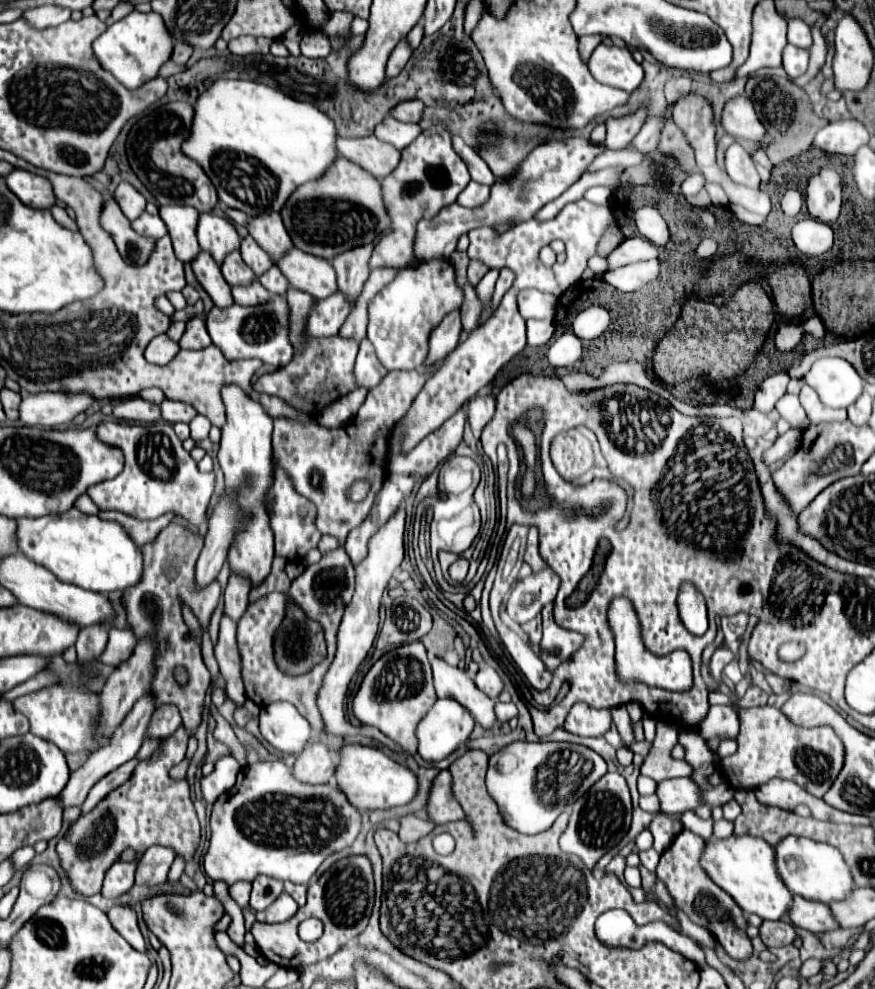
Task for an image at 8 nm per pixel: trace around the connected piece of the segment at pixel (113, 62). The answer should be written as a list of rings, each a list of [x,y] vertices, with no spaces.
[[[132,11],[118,23],[110,25],[96,41],[94,41],[94,53],[98,57],[98,63],[104,71],[112,73],[126,89],[138,89],[144,83],[152,81],[160,67],[170,59],[172,53],[172,41],[166,33],[166,27],[162,25],[162,17],[158,13],[138,13]]]

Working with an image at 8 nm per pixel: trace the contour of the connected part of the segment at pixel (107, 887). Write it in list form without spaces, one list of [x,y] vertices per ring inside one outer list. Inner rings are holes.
[[[116,861],[116,863],[106,871],[102,895],[104,895],[106,899],[116,899],[116,897],[128,893],[128,891],[132,889],[132,885],[134,885],[134,869],[136,869],[136,863]]]

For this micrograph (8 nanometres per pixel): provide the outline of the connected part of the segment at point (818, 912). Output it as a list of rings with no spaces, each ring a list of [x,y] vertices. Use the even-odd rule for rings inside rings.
[[[794,897],[794,909],[790,909],[788,915],[796,927],[808,929],[812,933],[840,929],[840,923],[836,921],[828,905],[822,905],[816,901],[804,901],[802,897]]]

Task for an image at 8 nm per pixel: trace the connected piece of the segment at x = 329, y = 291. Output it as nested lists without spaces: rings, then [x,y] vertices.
[[[294,247],[286,257],[282,257],[282,261],[278,261],[278,267],[292,287],[314,299],[326,299],[338,291],[334,267],[322,257],[302,253]]]

